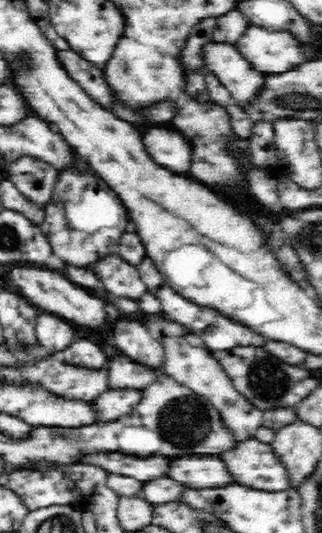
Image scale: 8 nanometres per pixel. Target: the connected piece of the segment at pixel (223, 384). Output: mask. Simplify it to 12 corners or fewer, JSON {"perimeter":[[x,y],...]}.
{"perimeter":[[164,336],[164,370],[207,397],[237,440],[263,411],[232,386],[220,362],[184,336]]}

